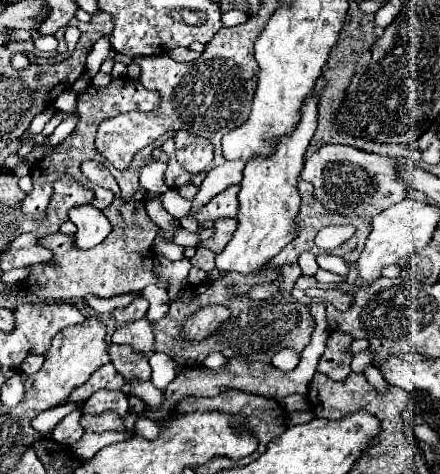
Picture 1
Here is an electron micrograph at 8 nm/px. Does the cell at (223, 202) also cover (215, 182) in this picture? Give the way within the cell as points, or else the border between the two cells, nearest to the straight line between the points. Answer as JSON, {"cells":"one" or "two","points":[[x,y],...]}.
{"cells":"two","points":[[194,216],[196,211],[203,207],[203,204],[209,203],[210,199],[213,199],[218,193],[227,189],[230,185],[239,185]]}

